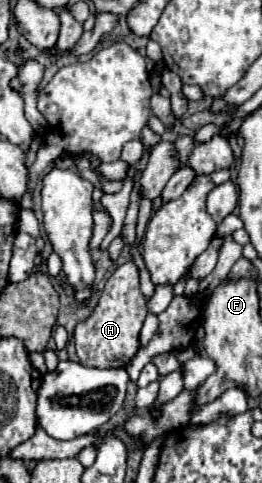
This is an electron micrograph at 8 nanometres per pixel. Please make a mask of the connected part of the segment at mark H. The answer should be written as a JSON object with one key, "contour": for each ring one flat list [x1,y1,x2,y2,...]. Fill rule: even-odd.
{"contour":[[131,261,125,265,119,265,113,275,107,279,103,295,93,309,93,313,77,323,73,331,75,349,79,355,79,361,85,367,97,367,97,369,113,369,113,367,129,367,131,359,139,351,139,333,147,315,147,303,143,299,143,293,139,289,139,267]]}

